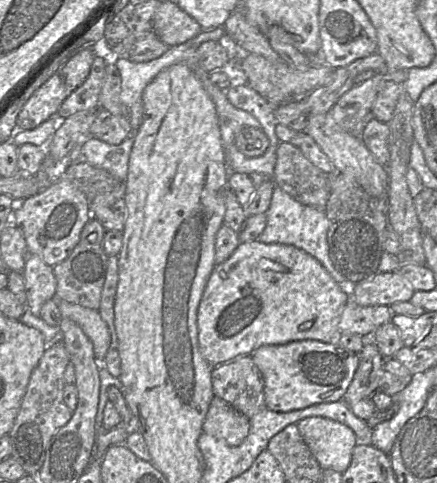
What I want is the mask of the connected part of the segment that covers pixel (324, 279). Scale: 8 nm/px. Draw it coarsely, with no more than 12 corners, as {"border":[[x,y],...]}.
{"border":[[240,242],[197,311],[213,367],[339,344],[349,296],[286,244]]}

